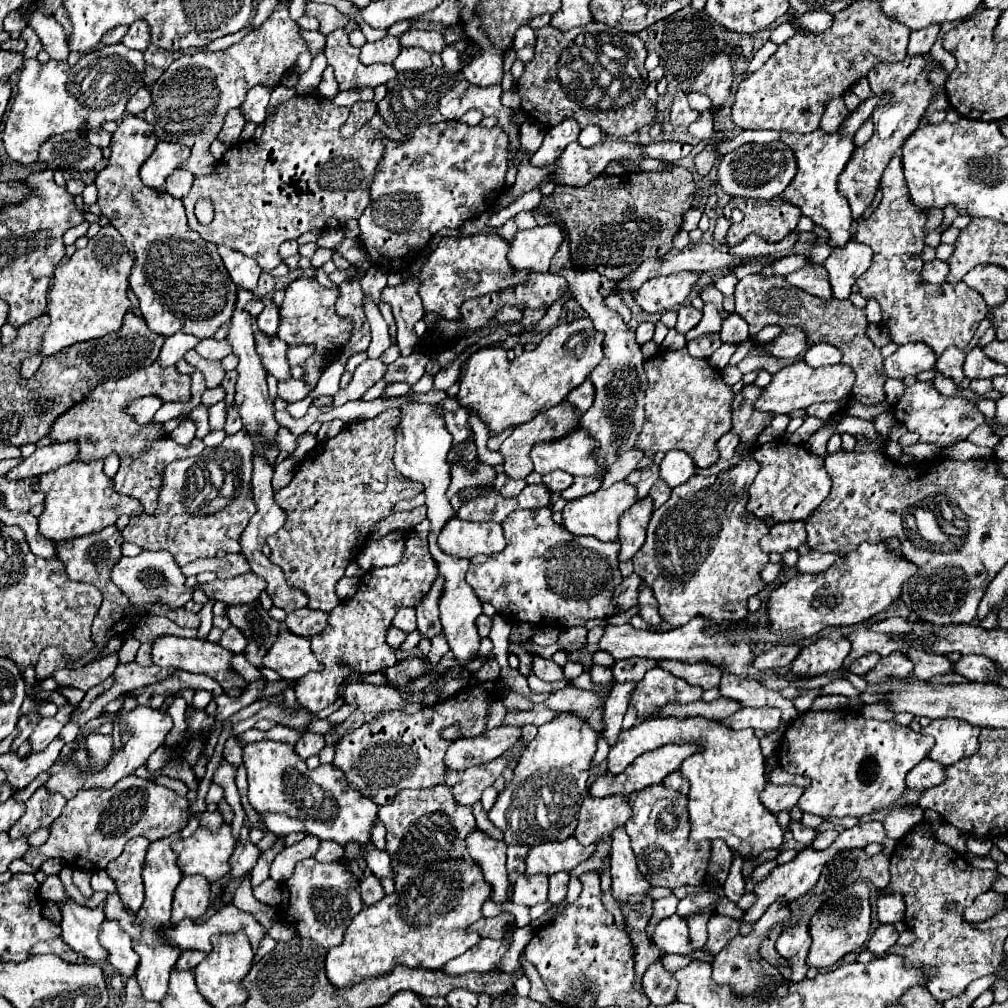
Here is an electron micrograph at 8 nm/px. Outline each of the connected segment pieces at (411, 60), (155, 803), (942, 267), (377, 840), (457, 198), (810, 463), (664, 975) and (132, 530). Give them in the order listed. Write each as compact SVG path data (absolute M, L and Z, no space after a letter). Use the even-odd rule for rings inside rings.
M401 48L401 54L393 62L397 72L405 70L425 70L431 66L431 54L425 52L423 48Z
M129 776L119 780L109 790L103 790L103 788L79 790L79 794L65 804L65 812L61 812L61 816L51 824L47 842L37 850L27 852L25 860L35 870L49 856L61 858L69 868L77 868L81 860L83 870L97 872L107 868L107 864L123 852L127 840L131 840L133 836L143 834L153 842L183 830L191 818L197 818L202 827L213 832L219 830L225 822L219 810L212 813L205 810L205 812L191 814L187 798L177 796L173 790L165 786L153 784L153 780L149 778Z
M945 260L925 262L921 276L923 276L923 280L927 280L931 284L943 284L949 276L949 262L945 262Z
M377 818L377 820L375 820L375 824L373 824L371 842L373 842L377 848L385 848L385 826L381 824L381 820L379 820L379 818Z
M457 120L417 128L407 142L389 140L371 184L371 202L359 218L359 240L369 260L375 266L389 268L391 272L405 272L441 228L459 228L469 218L487 212L489 200L499 196L505 186L507 146L509 138L499 126L487 130L481 126L467 126Z
M767 442L757 448L755 460L761 464L761 470L755 482L749 488L749 512L765 520L771 516L775 522L783 520L805 520L813 510L829 496L831 480L823 466L823 456L813 454L803 444L787 442Z
M655 962L647 968L643 976L643 992L655 1006L675 1002L675 988L677 988L677 982L673 980L673 974L669 974L661 966L661 962Z
M241 430L233 436L227 436L223 440L223 444L219 444L217 448L205 448L205 452L201 452L201 456L175 460L173 464L169 464L163 474L163 486L161 486L161 494L159 494L157 512L153 516L149 516L149 514L133 516L131 522L121 530L121 536L125 542L137 544L145 550L171 552L179 566L185 566L199 558L213 558L217 550L241 552L241 534L247 528L249 520L257 514L257 506L253 504L251 478L253 478L253 436L249 436L249 432ZM207 460L215 460L221 466L221 470L225 472L225 480L223 480L221 488L213 486L211 472L207 468Z

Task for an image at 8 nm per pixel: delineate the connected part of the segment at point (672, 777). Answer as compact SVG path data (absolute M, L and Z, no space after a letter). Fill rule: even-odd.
M671 772L665 780L663 780L663 786L669 788L669 790L677 790L681 794L687 794L689 790L689 782L679 774L679 772Z

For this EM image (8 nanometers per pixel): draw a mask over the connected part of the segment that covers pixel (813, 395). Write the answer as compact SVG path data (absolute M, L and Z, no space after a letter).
M805 362L789 364L781 368L771 384L765 388L761 398L757 400L755 408L763 412L775 412L775 414L791 414L795 410L805 410L815 402L829 402L829 400L843 400L845 396L851 396L853 388L853 370L847 364L833 364L829 368L809 368Z

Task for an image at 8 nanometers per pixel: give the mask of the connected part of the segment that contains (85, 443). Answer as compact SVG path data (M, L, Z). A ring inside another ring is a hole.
M153 362L127 378L97 384L97 388L93 388L83 402L73 404L73 408L63 412L53 422L47 436L53 438L53 442L81 440L81 452L77 454L77 460L81 462L105 460L109 454L117 454L121 458L139 456L147 450L147 444L151 444L151 440L161 440L167 436L167 432L163 430L163 424L153 420L149 424L137 424L133 416L125 414L125 404L131 404L133 400L143 396L157 396L163 402L189 402L191 400L189 388L191 388L191 376L177 372L177 366L161 368L159 362Z

